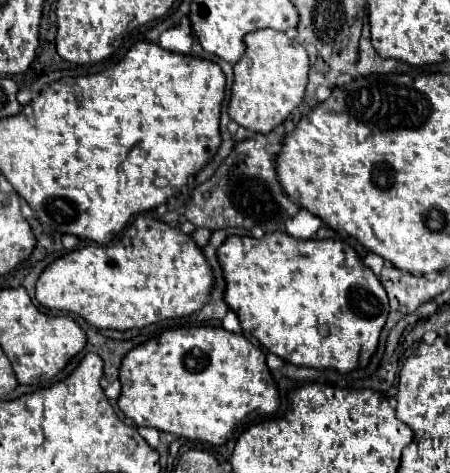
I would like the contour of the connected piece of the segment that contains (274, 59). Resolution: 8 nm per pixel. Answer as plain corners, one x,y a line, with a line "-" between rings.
258,29
246,33
246,51
234,65
232,97
228,101
228,115
240,127
256,133
276,129
300,103
308,83
308,53
290,35
274,29

